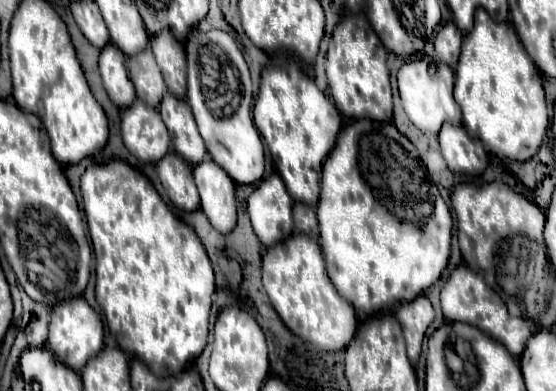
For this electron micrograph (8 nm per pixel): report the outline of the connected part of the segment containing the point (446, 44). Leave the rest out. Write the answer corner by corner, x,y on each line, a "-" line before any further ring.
447,21
437,37
435,37
435,51
439,53
439,57
449,63
451,67
457,65
457,57
459,57
459,49
463,43
463,33
459,31
459,27
453,21

